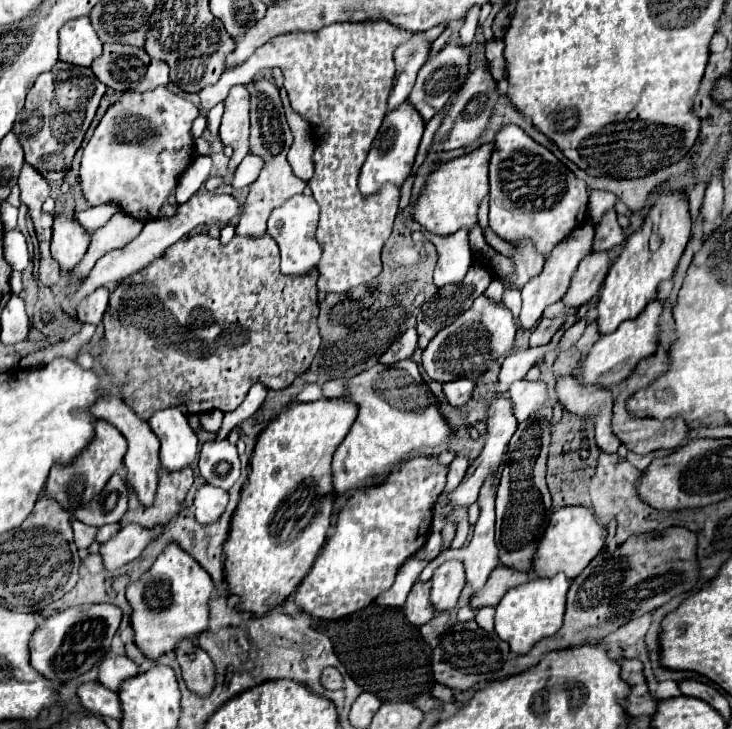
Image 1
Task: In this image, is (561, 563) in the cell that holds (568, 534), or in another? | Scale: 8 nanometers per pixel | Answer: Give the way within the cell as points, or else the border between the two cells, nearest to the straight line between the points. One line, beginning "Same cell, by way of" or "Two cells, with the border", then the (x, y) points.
Same cell, by way of (559, 548)

